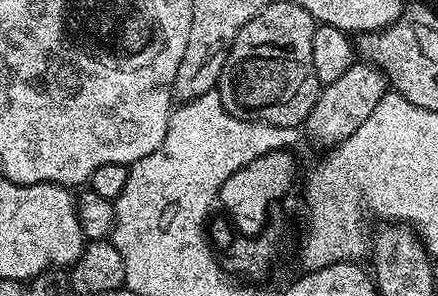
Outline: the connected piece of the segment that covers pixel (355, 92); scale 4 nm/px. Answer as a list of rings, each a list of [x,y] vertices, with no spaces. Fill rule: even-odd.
[[[357,63],[337,79],[337,83],[322,86],[319,98],[311,114],[307,116],[305,129],[311,132],[315,141],[320,141],[323,147],[340,145],[365,119],[369,119],[373,107],[381,103],[381,99],[389,91],[389,82],[385,74],[370,63]]]

